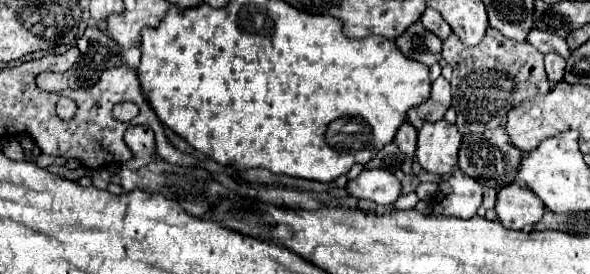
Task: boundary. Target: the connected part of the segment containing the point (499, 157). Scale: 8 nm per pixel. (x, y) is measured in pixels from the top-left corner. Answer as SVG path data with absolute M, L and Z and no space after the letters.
M505 128L485 130L483 134L469 134L463 138L459 150L459 168L467 176L473 176L483 186L491 186L495 190L517 180L517 168L521 160L523 160L523 152L511 144Z

